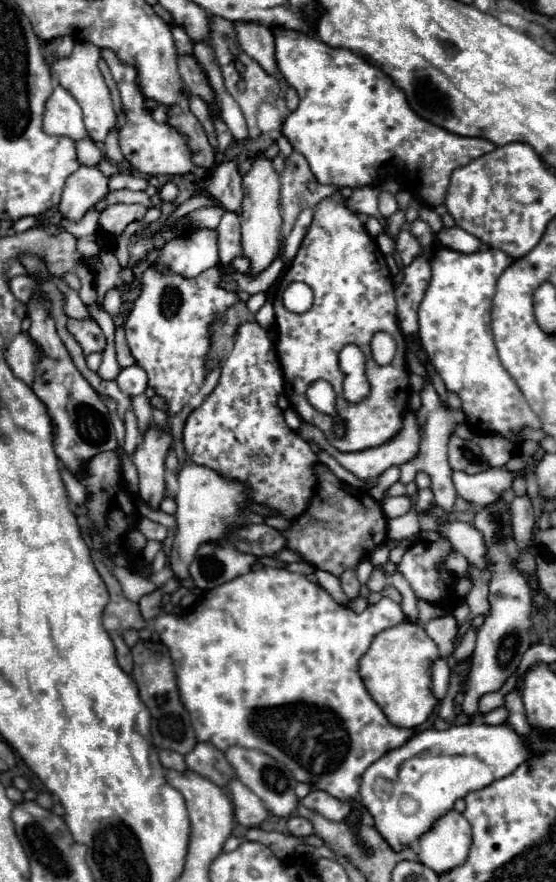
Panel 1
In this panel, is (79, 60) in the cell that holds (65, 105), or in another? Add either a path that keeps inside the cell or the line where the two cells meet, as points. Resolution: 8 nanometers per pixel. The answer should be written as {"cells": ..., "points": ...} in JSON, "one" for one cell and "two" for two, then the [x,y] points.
{"cells":"two","points":[[56,83],[63,86],[65,90],[68,90],[79,103],[88,137]]}

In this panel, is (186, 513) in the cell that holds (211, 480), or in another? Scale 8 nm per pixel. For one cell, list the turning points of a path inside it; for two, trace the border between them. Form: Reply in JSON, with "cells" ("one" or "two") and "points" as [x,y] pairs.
{"cells":"one","points":[[194,516]]}

